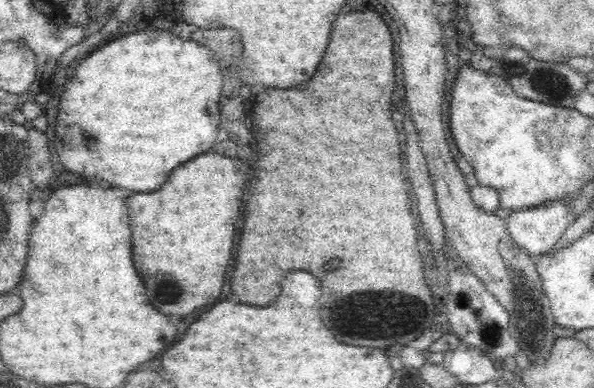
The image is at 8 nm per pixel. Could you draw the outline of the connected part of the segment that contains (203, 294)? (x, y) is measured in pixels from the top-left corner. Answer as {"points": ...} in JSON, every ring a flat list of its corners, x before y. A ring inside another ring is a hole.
{"points":[[212,150,209,152,197,156,195,160,189,160,187,164,171,172,167,182,157,192,135,193,127,197,129,226,133,234,132,242,135,244,133,258,137,272,145,282,151,304,167,316,187,316,219,300,225,282,225,272,233,258,233,238,241,212,241,194,245,192,245,186,249,182,249,168,239,158,219,156,213,154]]}

